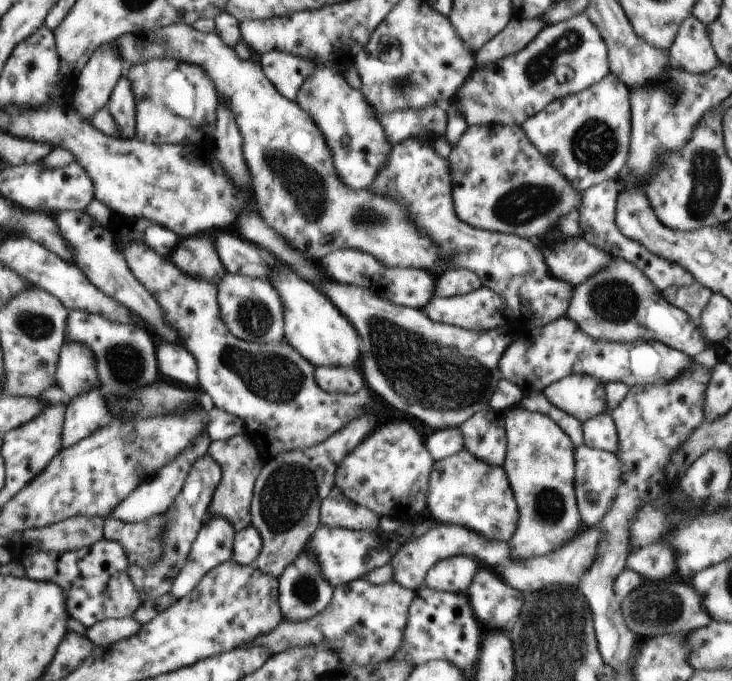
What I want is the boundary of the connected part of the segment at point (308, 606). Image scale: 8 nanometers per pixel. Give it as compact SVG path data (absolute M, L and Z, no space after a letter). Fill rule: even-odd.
M304 548L296 561L284 570L279 580L279 606L283 620L301 622L309 620L324 611L330 605L333 598L334 588L322 578L319 565L315 562L315 555L312 555Z

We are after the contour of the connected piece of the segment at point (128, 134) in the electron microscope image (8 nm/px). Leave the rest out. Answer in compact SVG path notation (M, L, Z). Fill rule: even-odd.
M124 74L118 80L118 84L114 86L106 107L114 118L114 124L120 128L120 134L124 138L134 138L136 100L134 100L130 80Z

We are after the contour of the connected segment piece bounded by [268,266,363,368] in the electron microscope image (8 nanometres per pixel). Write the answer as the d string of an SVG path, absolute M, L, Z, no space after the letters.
M280 266L276 274L270 272L268 282L276 288L284 306L284 336L287 343L315 367L359 367L363 345L356 328L310 280L302 280L298 274L284 270L286 268Z

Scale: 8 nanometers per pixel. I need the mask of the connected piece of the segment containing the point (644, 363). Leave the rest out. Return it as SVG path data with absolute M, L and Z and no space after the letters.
M560 317L554 322L534 329L531 333L514 336L512 344L500 356L498 364L501 376L513 382L527 393L542 392L553 382L571 374L584 374L596 378L607 385L610 382L624 382L634 386L658 384L676 380L686 368L692 366L693 358L658 340L646 342L614 342L614 340L594 340L580 330L580 326L570 318Z

